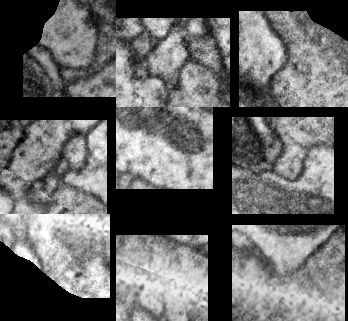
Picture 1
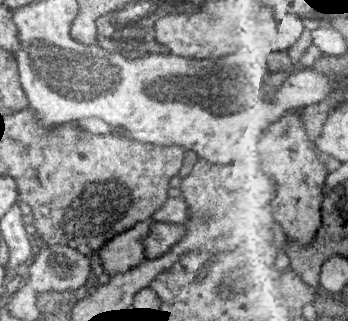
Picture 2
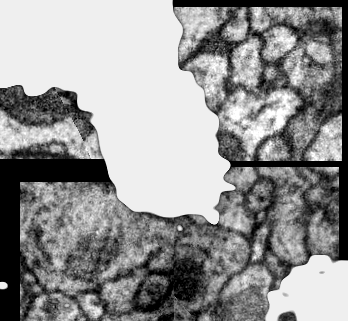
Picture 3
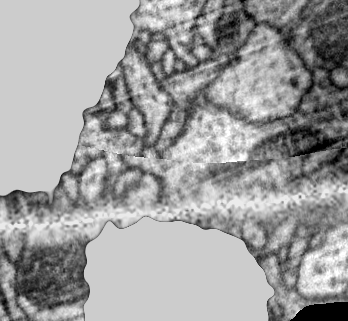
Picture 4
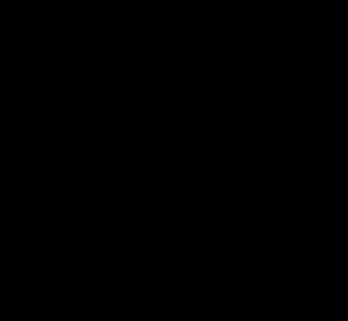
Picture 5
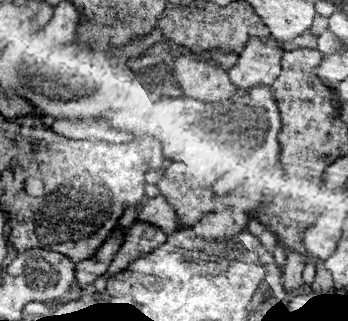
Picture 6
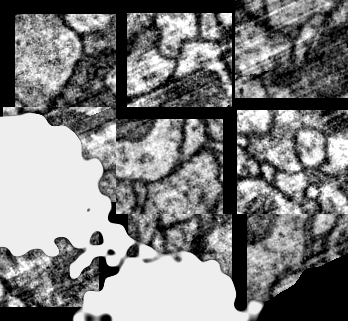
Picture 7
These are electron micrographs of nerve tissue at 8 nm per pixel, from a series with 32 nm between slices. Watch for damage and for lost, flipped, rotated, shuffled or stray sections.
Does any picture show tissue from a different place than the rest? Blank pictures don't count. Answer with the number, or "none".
4

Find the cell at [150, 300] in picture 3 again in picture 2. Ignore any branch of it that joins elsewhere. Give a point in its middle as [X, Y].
[161, 238]

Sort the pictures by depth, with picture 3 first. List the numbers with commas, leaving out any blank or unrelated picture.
3, 1, 2, 7, 6

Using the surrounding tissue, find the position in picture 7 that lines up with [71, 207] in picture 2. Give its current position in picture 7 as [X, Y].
[58, 266]

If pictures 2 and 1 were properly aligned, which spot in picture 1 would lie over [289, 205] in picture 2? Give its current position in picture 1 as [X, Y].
[49, 152]

